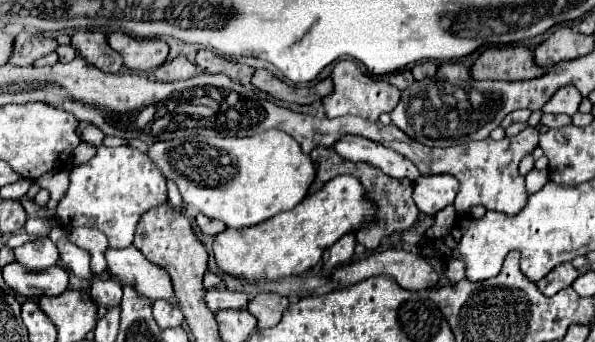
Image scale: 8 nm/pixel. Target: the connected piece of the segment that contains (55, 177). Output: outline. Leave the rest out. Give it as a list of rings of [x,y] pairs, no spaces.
[[[55,170],[55,172],[49,172],[47,176],[39,178],[37,184],[41,188],[47,188],[51,192],[51,200],[49,200],[47,207],[49,208],[49,224],[51,228],[54,226],[59,226],[57,222],[57,217],[55,216],[55,208],[57,206],[57,200],[65,194],[67,190],[67,184],[69,184],[69,172],[67,170]]]

